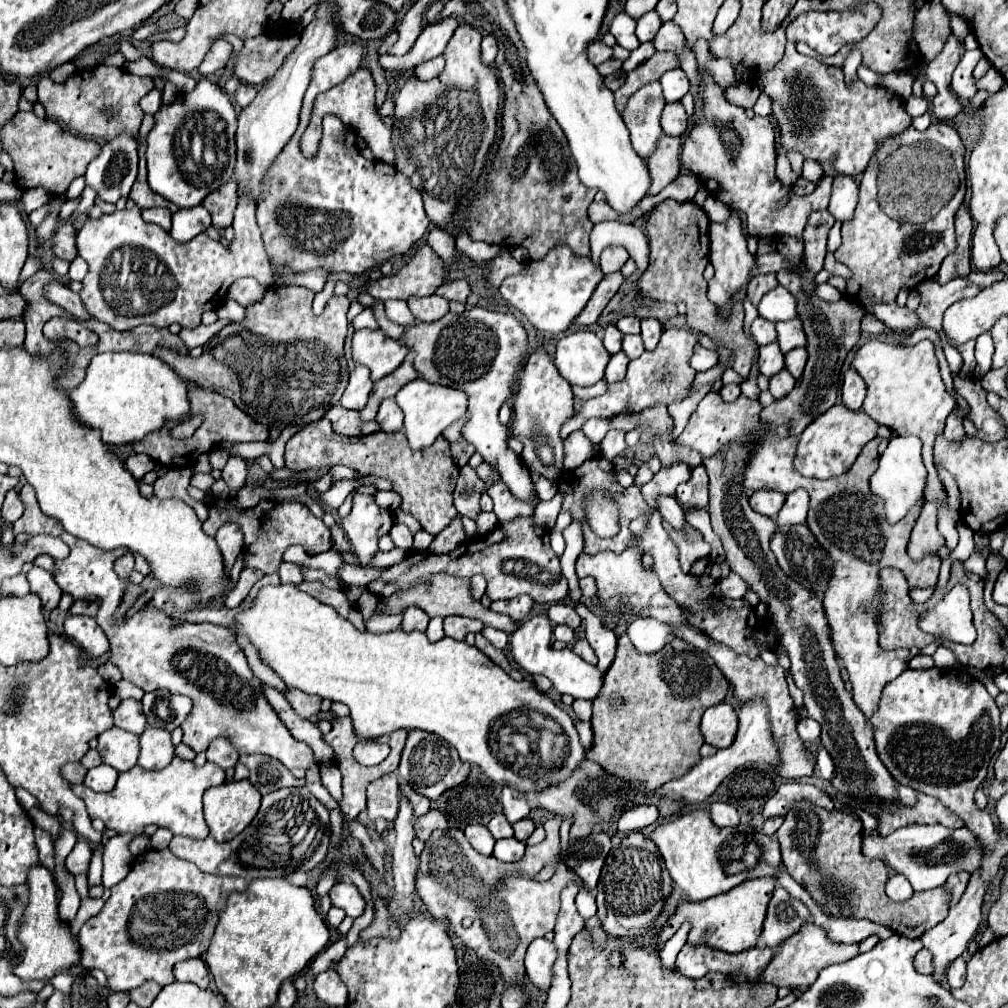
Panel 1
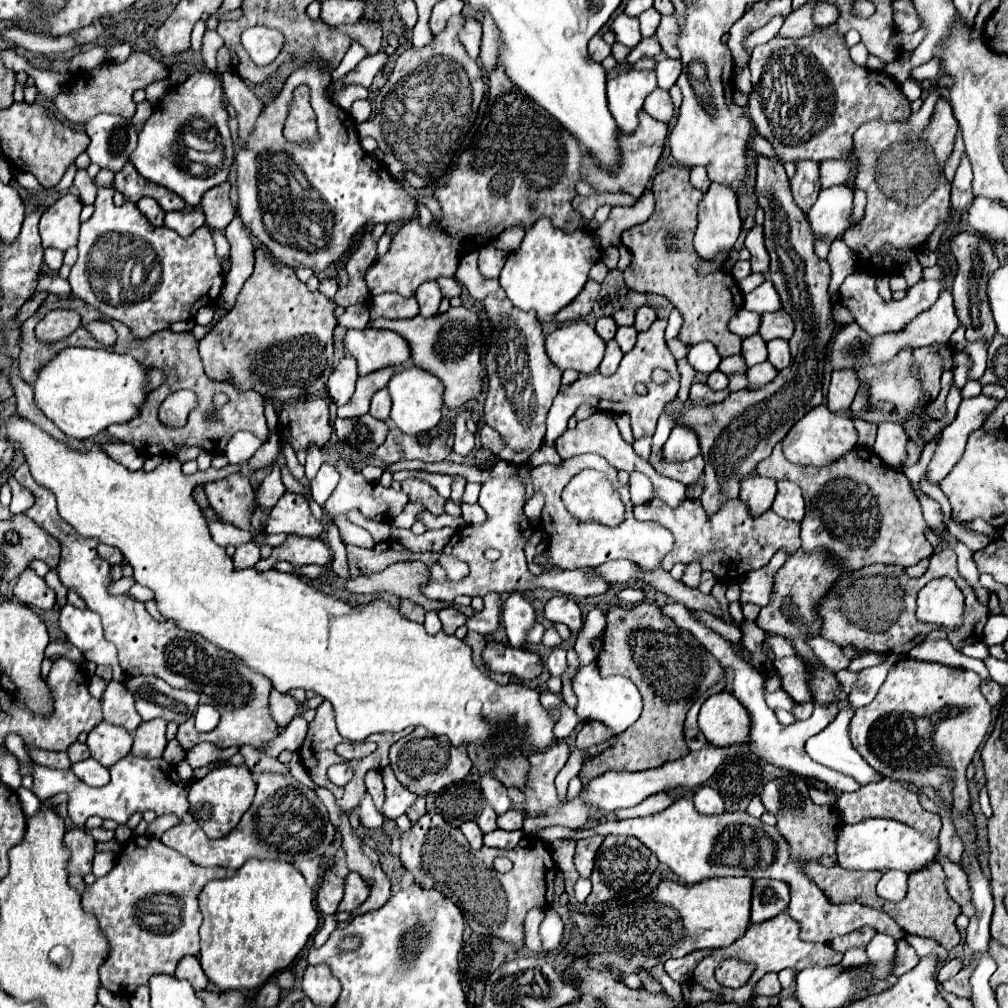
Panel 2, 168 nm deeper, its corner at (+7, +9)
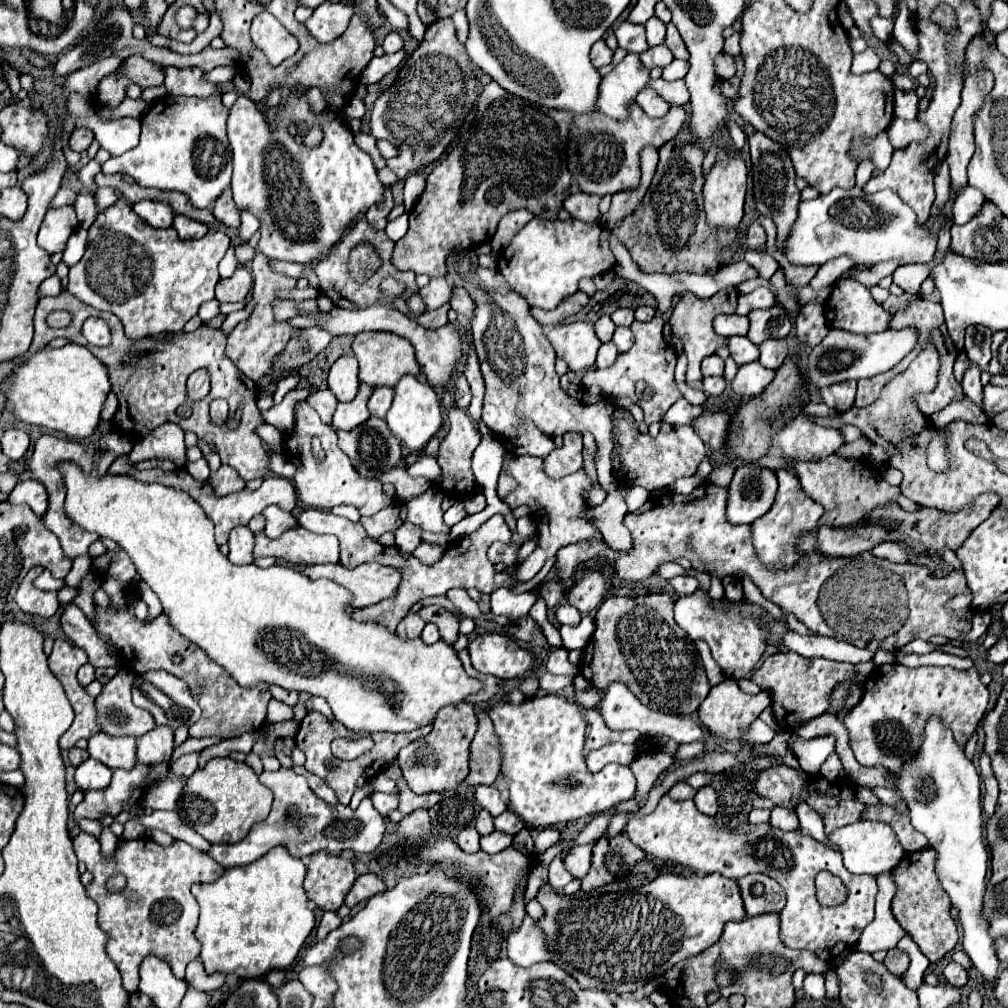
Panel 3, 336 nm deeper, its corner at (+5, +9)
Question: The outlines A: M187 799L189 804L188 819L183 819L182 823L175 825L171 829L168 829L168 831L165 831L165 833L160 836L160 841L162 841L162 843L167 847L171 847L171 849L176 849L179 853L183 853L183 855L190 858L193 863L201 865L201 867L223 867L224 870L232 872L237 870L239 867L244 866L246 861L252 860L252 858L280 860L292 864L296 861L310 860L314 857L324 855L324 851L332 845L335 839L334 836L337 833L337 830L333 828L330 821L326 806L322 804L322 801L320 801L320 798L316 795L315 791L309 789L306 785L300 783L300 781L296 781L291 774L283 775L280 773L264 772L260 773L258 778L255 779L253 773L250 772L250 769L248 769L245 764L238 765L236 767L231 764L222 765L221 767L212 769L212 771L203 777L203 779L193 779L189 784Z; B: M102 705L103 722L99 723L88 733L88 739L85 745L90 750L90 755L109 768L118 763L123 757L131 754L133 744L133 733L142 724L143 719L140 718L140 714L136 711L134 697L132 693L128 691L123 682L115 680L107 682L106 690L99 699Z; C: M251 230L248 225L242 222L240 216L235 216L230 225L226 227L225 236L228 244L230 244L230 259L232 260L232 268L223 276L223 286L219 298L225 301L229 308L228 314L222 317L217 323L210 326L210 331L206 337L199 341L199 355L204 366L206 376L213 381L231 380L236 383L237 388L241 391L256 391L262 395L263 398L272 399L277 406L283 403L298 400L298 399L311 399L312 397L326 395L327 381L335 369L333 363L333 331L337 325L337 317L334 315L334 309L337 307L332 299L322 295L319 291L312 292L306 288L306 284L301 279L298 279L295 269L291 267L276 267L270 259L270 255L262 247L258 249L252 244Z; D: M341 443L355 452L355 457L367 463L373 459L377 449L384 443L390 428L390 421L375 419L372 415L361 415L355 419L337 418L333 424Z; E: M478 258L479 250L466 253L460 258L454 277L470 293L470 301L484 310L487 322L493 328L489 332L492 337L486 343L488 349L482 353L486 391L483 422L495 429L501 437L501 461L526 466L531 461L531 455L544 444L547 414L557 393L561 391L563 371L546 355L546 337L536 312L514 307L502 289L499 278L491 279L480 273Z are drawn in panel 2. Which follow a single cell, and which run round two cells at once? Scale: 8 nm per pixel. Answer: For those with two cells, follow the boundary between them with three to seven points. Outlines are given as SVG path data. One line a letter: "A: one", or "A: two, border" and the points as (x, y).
A: two, border (256, 779), (253, 801), (227, 834), (210, 838), (188, 817)
B: two, border (103, 722), (123, 726), (132, 734)
C: two, border (255, 249), (253, 270), (243, 282), (235, 296), (234, 304), (228, 310)
D: one
E: one

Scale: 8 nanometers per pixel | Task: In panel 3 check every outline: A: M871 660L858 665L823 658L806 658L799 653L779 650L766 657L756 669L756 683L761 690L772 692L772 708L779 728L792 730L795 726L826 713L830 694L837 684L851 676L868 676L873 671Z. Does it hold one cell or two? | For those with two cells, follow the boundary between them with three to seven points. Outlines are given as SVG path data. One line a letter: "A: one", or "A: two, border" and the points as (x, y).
A: one

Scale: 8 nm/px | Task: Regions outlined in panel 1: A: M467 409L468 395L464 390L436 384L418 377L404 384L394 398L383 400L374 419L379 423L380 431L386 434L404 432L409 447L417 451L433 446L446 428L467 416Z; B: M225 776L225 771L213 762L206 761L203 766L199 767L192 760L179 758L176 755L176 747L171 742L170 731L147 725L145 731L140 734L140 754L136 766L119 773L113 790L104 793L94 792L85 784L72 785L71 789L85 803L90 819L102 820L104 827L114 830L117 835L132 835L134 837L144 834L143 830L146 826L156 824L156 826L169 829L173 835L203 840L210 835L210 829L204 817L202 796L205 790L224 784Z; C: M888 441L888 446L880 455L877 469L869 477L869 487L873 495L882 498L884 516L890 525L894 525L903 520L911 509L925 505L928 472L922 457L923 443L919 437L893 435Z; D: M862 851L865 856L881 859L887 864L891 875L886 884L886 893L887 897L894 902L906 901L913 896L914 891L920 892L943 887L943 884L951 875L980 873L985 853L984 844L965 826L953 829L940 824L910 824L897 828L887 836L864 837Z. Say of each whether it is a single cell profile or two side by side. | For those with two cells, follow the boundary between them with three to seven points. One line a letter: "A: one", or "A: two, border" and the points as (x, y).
A: two, border (394, 397), (403, 414), (402, 430)
B: two, border (175, 754), (164, 767), (158, 769), (147, 769), (138, 764), (136, 765)
C: one
D: two, border (891, 873), (900, 873), (910, 883), (913, 891)

